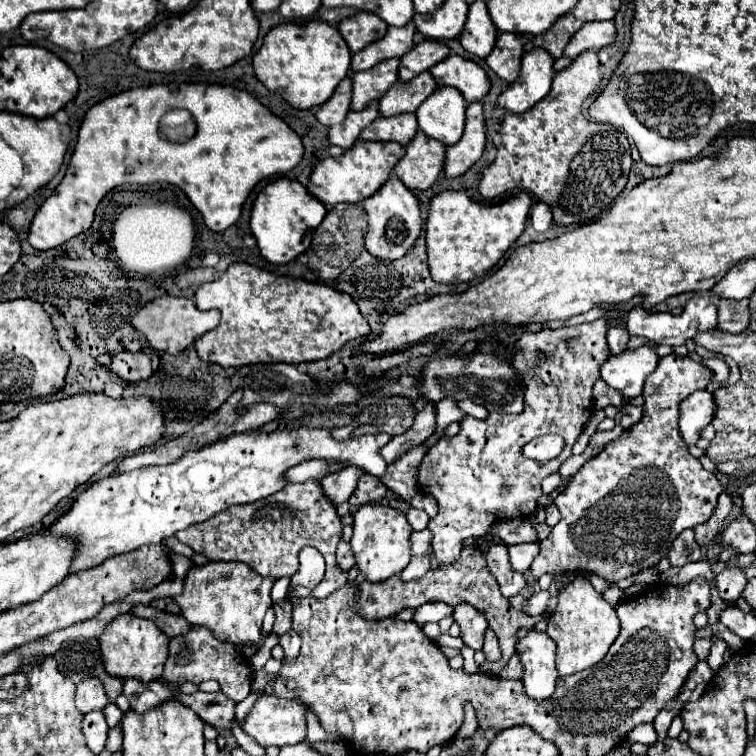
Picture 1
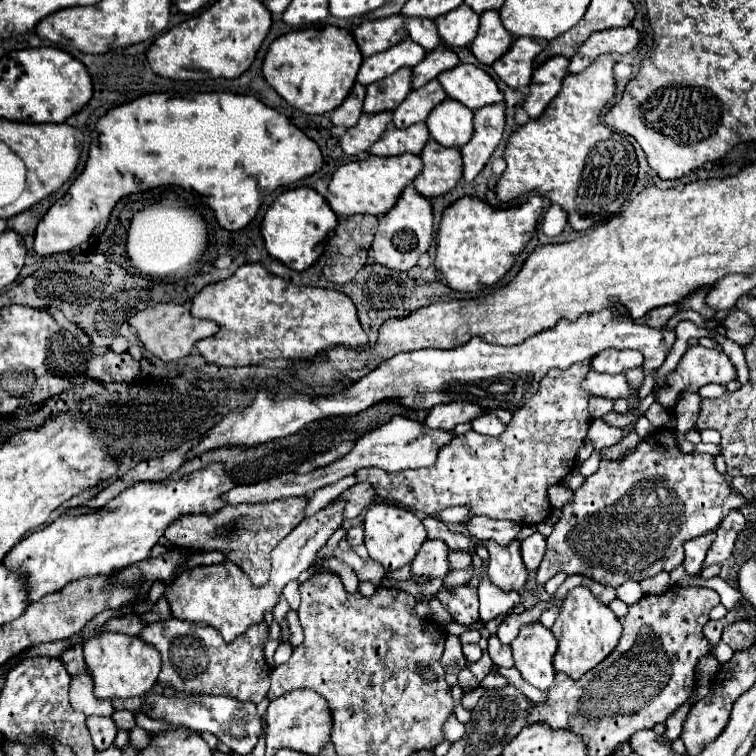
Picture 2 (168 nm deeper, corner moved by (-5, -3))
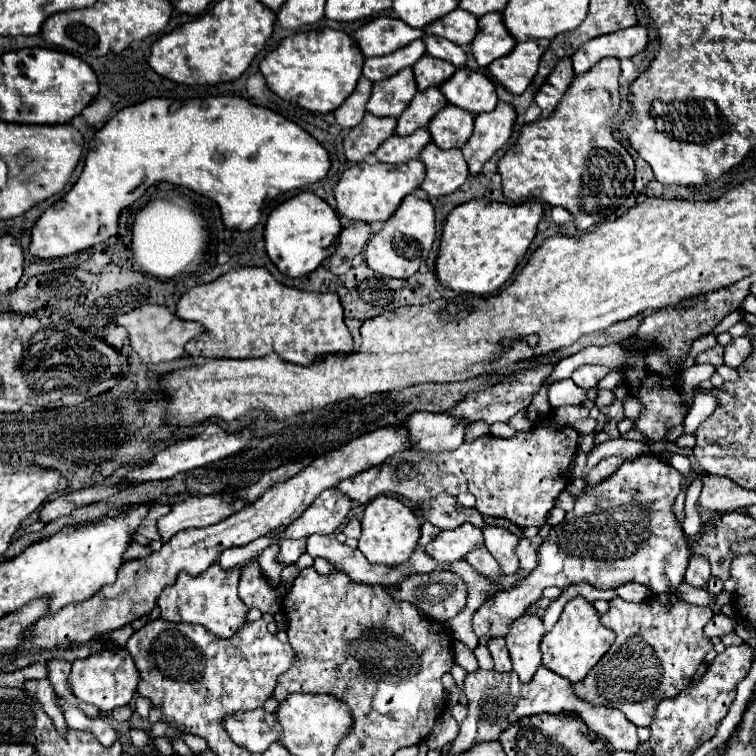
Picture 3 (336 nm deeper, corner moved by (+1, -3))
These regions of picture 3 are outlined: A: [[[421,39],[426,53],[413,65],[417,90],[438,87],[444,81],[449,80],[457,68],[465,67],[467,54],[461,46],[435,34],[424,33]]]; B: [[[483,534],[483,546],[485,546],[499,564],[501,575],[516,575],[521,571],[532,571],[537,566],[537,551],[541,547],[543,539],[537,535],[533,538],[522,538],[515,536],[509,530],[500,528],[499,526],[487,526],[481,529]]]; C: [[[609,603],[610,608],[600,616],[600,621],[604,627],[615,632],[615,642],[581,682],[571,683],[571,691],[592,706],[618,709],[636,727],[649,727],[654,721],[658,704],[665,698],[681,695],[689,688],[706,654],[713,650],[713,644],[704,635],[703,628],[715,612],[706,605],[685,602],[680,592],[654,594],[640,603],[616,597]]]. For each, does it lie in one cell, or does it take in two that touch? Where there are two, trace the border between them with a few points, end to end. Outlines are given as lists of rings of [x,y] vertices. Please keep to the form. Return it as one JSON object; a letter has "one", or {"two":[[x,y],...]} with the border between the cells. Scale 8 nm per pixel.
{"A":{"two":[[425,53],[446,59],[457,67]]},"B":{"two":[[519,539],[515,545],[514,553],[520,569]]},"C":"one"}

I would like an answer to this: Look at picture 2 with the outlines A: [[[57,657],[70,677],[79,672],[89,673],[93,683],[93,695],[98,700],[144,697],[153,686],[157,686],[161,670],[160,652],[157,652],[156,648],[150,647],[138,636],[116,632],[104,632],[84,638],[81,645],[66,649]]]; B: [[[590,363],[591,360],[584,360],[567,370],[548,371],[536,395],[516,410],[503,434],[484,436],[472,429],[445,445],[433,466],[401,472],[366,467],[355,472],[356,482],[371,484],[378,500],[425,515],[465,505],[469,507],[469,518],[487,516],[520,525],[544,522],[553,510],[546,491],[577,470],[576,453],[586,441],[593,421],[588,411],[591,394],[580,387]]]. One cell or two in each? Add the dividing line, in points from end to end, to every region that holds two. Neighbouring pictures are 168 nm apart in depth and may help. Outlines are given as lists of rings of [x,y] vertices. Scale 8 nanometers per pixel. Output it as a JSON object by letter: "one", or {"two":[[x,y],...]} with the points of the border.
{"A":{"two":[[82,644],[82,657],[87,671]]},"B":"one"}

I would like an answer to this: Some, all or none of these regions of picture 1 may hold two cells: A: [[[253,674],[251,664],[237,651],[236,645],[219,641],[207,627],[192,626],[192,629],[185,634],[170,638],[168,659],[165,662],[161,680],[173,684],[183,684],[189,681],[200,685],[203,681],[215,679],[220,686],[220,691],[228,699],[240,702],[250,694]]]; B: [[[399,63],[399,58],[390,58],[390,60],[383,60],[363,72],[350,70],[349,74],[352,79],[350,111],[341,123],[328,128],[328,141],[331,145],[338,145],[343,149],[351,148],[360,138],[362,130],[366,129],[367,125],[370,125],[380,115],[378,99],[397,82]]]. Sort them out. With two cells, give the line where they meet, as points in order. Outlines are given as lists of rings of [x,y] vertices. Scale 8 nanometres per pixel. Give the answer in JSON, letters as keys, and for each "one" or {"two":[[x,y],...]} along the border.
{"A":"one","B":{"two":[[377,100],[371,100],[361,110],[350,110]]}}

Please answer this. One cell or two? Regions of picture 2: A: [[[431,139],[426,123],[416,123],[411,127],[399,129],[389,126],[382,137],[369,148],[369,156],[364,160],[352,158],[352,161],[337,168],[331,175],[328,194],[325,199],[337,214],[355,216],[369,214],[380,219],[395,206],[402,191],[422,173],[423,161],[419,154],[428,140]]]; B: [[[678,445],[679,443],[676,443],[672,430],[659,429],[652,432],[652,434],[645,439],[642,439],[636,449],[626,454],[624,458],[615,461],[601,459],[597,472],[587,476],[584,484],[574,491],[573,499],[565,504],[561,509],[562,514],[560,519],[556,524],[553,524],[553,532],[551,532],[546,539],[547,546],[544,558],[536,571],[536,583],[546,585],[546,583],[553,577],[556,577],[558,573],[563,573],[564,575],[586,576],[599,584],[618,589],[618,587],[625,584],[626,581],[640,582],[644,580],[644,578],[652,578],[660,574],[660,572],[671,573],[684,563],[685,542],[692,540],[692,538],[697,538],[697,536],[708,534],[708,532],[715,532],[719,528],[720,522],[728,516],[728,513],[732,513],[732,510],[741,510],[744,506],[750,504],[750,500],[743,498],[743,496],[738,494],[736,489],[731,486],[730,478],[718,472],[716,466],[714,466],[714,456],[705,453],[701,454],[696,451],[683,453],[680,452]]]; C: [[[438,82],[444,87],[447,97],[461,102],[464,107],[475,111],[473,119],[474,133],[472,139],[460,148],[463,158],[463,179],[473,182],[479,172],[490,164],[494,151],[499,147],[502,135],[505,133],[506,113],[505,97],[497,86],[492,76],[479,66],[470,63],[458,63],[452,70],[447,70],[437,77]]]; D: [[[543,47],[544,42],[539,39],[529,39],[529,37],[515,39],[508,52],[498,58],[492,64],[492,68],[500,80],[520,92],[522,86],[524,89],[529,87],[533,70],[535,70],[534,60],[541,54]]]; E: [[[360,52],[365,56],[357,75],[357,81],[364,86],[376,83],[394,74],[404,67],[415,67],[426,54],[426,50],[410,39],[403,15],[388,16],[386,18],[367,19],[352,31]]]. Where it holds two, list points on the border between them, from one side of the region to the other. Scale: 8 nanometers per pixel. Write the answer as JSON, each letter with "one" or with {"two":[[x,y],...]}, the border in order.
{"A":{"two":[[370,155],[389,156],[407,152],[418,155]]},"B":"one","C":{"two":[[504,101],[484,105],[475,111]]},"D":"one","E":{"two":[[409,37],[402,39],[383,51],[365,57]]}}

